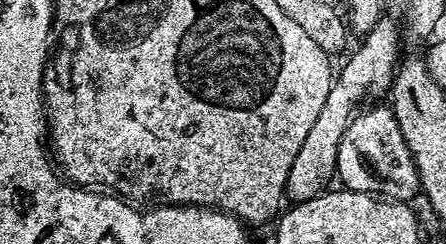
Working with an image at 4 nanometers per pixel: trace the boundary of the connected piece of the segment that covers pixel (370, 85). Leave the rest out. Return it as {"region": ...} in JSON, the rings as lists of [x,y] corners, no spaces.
{"region":[[[377,23],[375,29],[363,36],[361,43],[364,44],[349,57],[348,64],[341,71],[339,68],[338,74],[333,78],[330,97],[326,97],[326,105],[322,105],[322,110],[314,120],[314,129],[310,129],[306,141],[302,141],[298,157],[294,157],[286,192],[289,200],[301,203],[312,199],[331,184],[328,182],[336,175],[338,147],[346,129],[352,123],[353,115],[358,111],[356,103],[362,102],[369,95],[389,94],[402,54],[400,55],[399,33],[394,28],[387,27],[386,23]]]}

